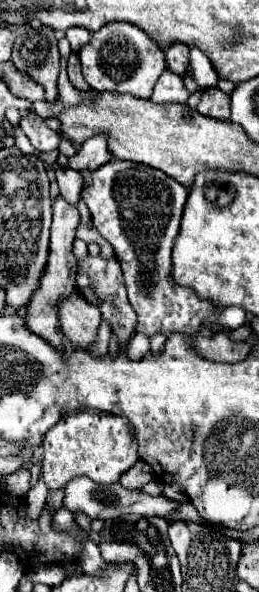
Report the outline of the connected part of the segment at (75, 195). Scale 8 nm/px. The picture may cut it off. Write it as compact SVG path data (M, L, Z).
M64 167L64 171L56 171L56 181L58 181L58 185L60 185L60 195L62 195L68 203L76 205L78 199L80 199L82 185L84 185L82 175L80 175L78 171L72 171L70 167Z

